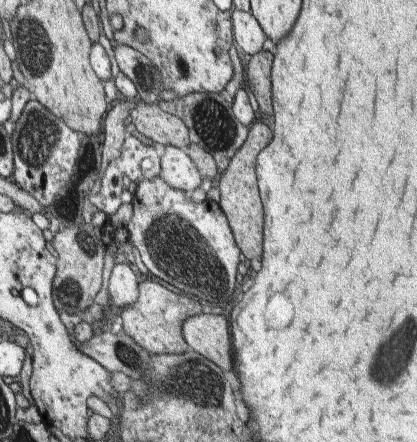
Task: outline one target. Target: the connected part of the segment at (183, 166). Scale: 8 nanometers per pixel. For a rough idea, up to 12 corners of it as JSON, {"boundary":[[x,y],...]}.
{"boundary":[[166,145],[160,177],[194,191],[203,181],[186,150]]}

